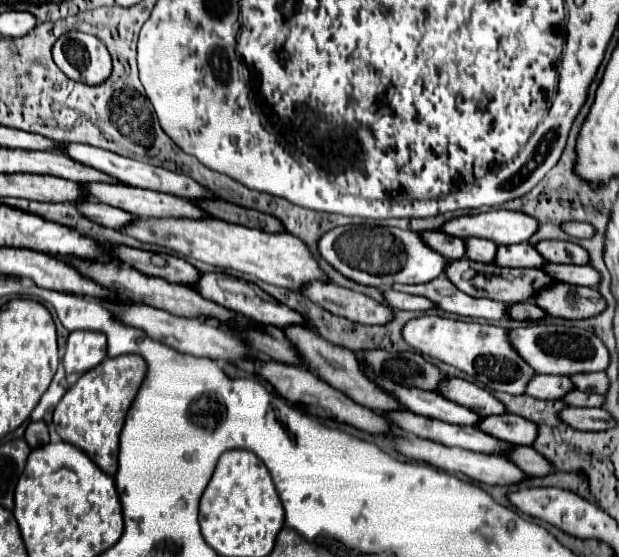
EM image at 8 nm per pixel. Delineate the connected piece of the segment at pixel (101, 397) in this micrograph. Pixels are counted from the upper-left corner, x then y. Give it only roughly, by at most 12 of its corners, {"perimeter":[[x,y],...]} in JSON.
{"perimeter":[[138,354],[106,358],[66,390],[58,436],[108,476],[144,380]]}

